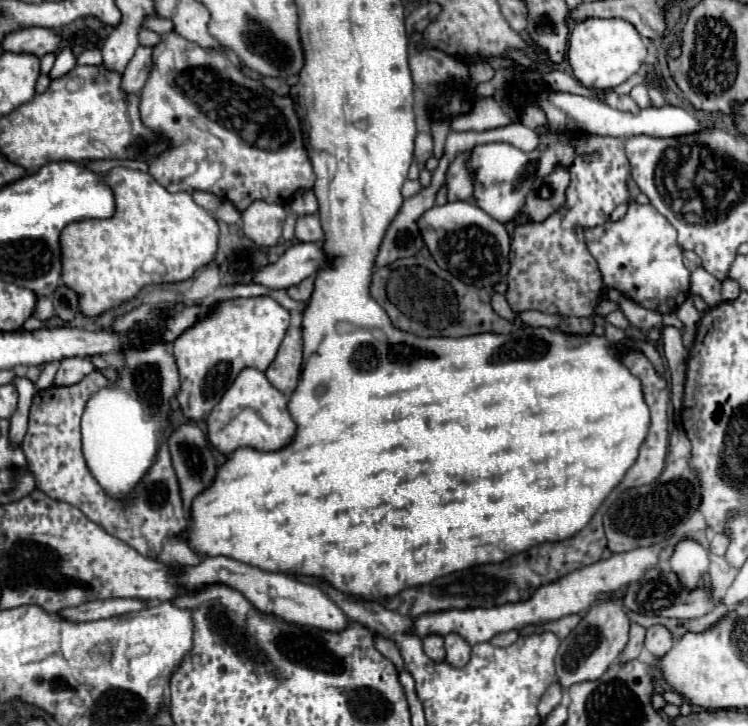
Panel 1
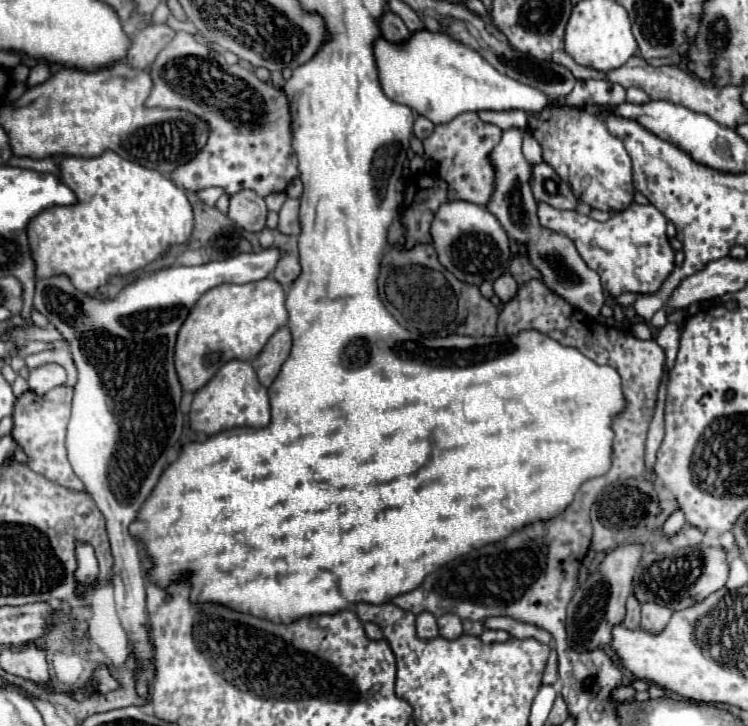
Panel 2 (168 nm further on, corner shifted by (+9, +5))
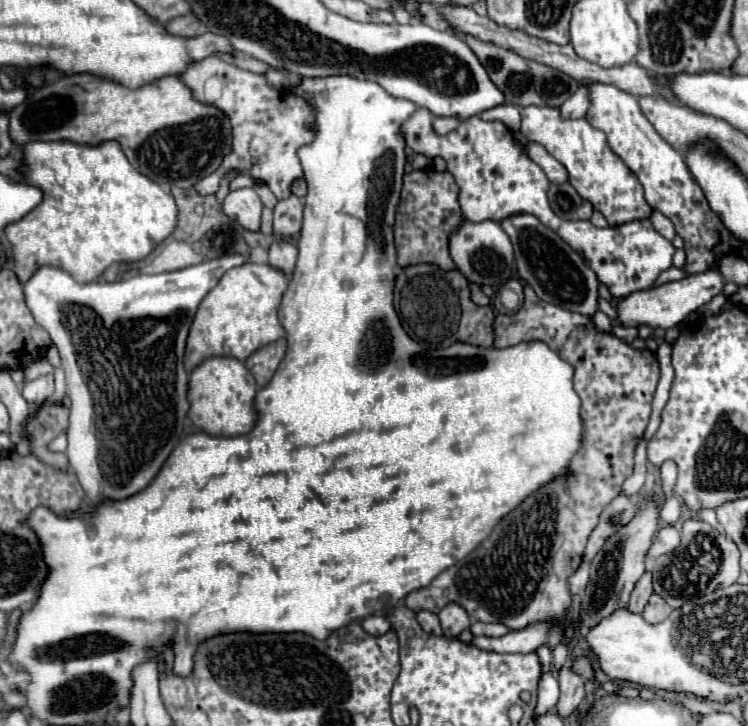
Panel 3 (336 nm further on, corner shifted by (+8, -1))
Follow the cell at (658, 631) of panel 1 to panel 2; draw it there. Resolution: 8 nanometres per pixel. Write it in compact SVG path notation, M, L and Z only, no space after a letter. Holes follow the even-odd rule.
M644 604L640 628L650 634L660 634L666 628L666 624L670 622L670 618L672 618L672 610L660 608L658 604Z

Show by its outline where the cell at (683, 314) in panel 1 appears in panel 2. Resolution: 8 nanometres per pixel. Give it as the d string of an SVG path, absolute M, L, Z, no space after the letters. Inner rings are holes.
M668 322L664 328L660 328L656 342L666 352L666 368L672 368L676 354L678 354L678 346L680 346L680 326Z

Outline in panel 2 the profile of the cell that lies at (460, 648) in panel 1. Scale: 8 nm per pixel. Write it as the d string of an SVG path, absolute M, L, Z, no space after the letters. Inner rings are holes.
M440 616L438 618L438 628L440 628L440 636L446 640L456 640L462 636L462 620L458 616Z

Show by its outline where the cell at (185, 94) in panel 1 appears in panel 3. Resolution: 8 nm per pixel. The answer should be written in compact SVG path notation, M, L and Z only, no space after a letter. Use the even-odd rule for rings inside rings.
M217 56L205 58L205 62L197 62L197 66L189 66L189 70L181 74L181 80L193 90L193 96L199 102L209 102L219 110L225 110L233 122L233 154L225 158L217 174L203 178L195 190L203 196L215 194L219 180L227 174L227 170L235 168L241 174L265 182L279 200L287 198L291 194L293 180L303 176L297 150L315 140L315 108L291 90L275 90L269 86L265 74L241 70Z

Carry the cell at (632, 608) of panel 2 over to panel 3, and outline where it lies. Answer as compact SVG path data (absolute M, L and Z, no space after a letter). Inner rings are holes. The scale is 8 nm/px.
M645 572L645 574L639 578L639 582L635 584L627 608L633 610L633 612L643 612L643 606L645 606L645 602L649 600L651 594L653 594L653 580L651 580L651 572Z

